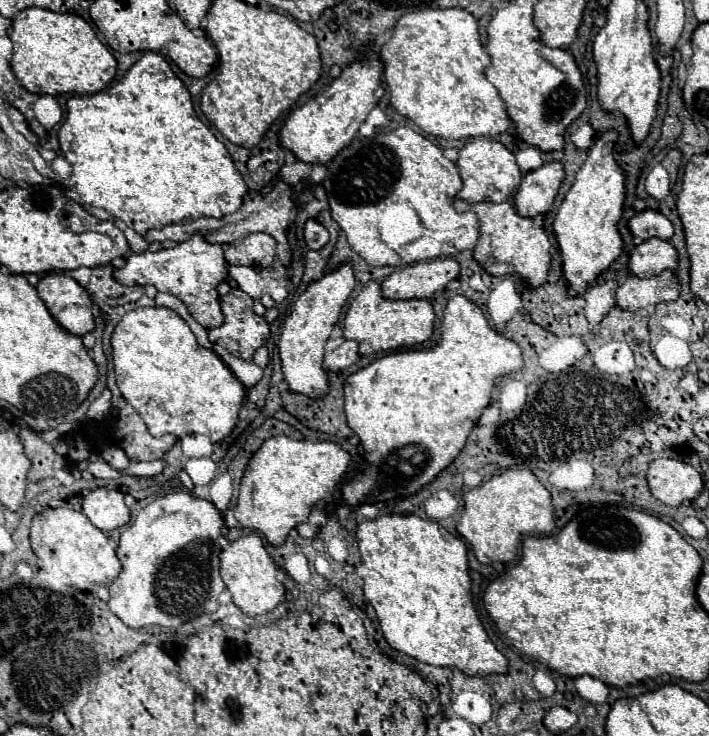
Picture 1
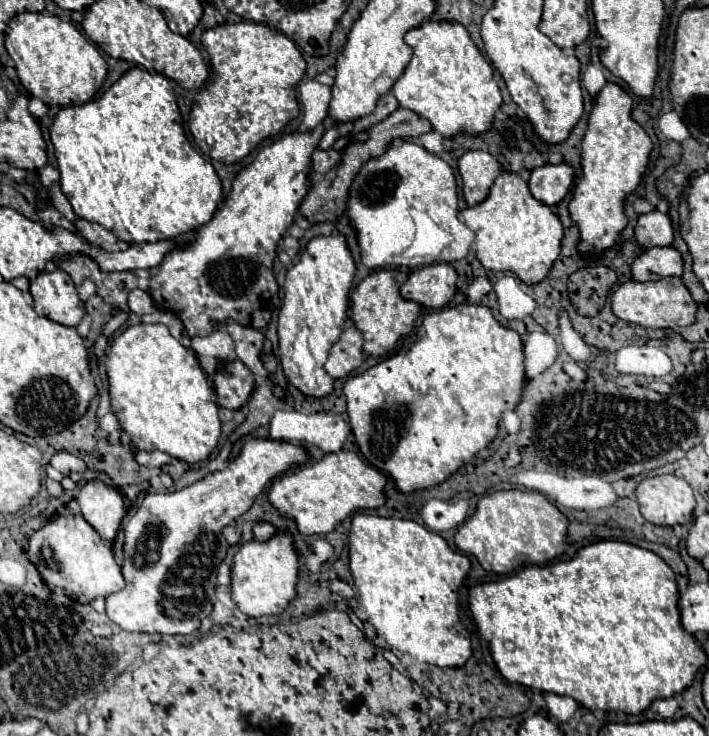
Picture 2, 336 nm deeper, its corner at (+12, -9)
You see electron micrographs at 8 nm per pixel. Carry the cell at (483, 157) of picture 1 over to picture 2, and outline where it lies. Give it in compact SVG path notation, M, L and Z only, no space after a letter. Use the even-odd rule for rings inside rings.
M470 150L458 160L458 172L466 204L476 206L486 198L496 176L502 172L502 166L490 152Z

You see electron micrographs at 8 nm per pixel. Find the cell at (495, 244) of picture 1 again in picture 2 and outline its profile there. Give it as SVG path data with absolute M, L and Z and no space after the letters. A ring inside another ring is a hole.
M502 172L484 202L464 208L458 218L476 234L476 258L480 264L494 272L512 272L526 284L542 282L560 254L560 240L564 228L550 206L530 196L526 180L518 174Z

